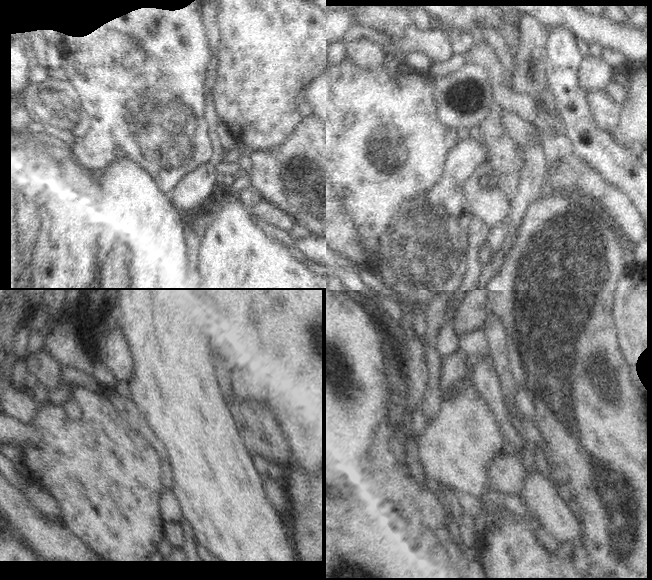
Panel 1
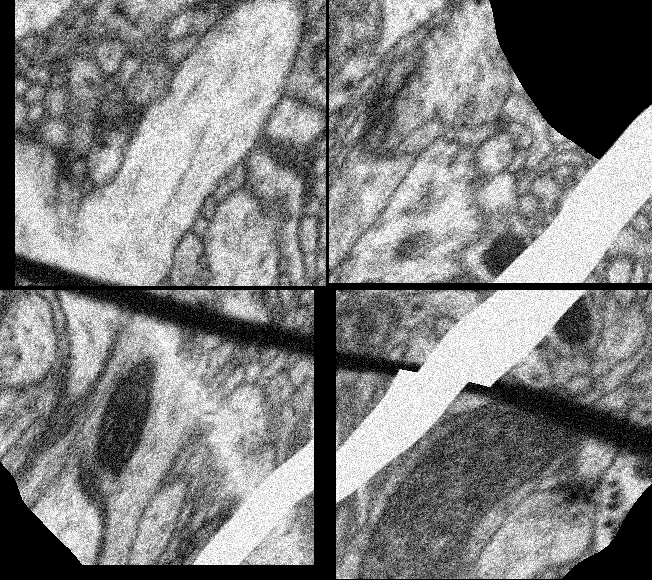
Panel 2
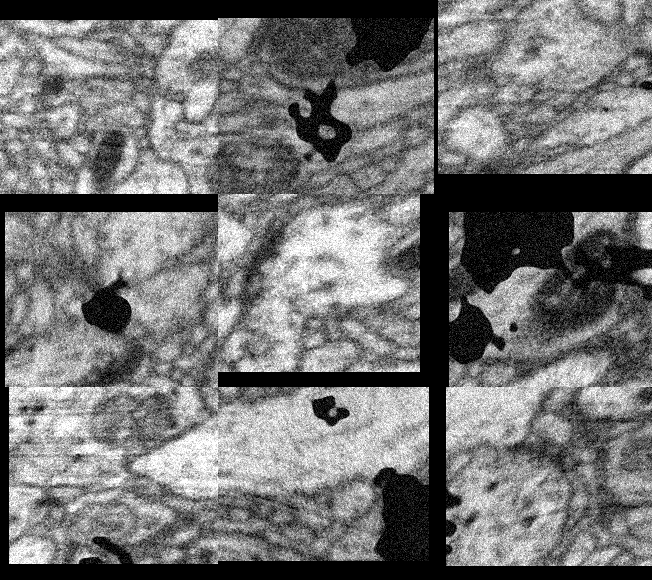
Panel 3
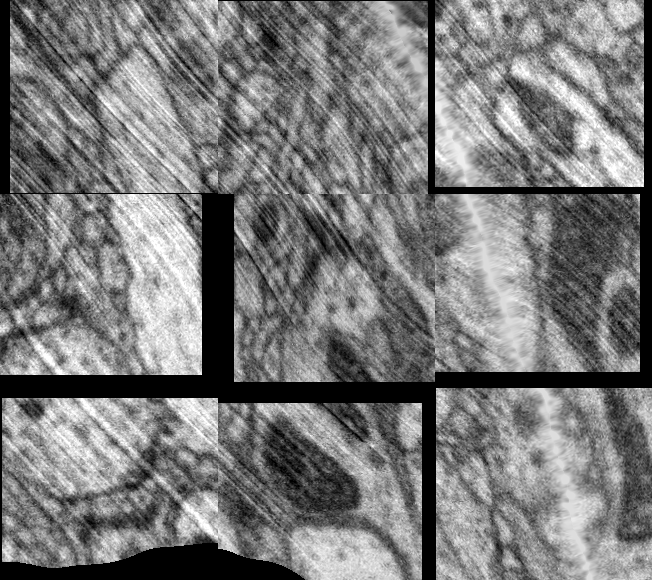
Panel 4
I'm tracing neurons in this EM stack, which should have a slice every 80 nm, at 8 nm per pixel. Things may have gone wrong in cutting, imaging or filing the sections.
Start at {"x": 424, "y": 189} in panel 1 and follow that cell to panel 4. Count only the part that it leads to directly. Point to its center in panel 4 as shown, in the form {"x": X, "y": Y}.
{"x": 392, "y": 85}

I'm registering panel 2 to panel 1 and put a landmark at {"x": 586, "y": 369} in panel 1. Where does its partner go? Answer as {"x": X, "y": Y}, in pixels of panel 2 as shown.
{"x": 425, "y": 561}

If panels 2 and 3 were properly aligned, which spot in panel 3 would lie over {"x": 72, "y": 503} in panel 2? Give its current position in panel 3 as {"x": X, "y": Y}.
{"x": 651, "y": 243}

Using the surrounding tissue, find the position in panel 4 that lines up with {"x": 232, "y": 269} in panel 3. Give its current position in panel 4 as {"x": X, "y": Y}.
{"x": 332, "y": 202}

